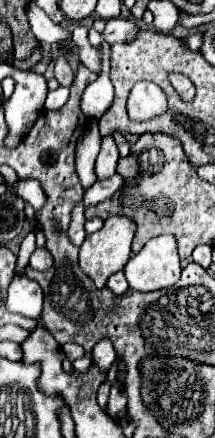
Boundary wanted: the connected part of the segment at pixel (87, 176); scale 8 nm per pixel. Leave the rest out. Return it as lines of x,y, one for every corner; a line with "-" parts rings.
91,123
77,143
77,157
75,157
77,175
83,183
83,189
89,189
91,183
97,181
93,167
95,167
95,159
99,153
99,145
101,145
101,135
97,129
97,123

